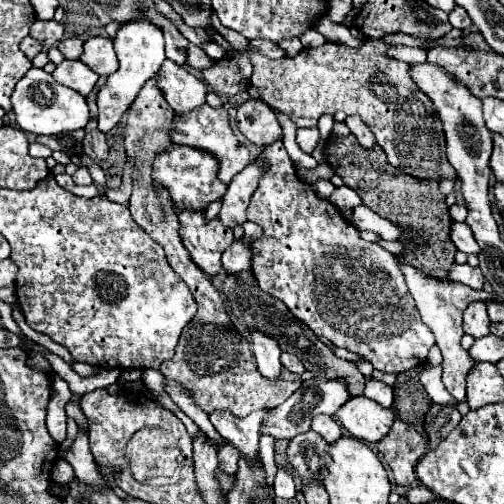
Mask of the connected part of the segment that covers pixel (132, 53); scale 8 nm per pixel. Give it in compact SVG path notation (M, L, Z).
M139 17L139 19L123 23L119 27L113 43L115 43L117 59L119 59L119 69L115 75L107 77L107 83L101 87L101 91L97 95L97 105L99 105L97 123L103 133L111 131L121 121L121 115L135 101L135 97L141 91L141 87L145 85L145 81L149 77L153 77L153 73L157 73L161 63L165 61L163 29L159 25L155 25L153 21L149 21L147 17Z

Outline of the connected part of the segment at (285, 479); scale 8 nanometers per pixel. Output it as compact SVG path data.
M279 467L277 477L275 477L275 483L273 483L273 489L275 489L275 495L281 497L281 499L291 499L291 497L295 497L297 487L295 487L293 475L291 475L289 471L285 471L283 467Z

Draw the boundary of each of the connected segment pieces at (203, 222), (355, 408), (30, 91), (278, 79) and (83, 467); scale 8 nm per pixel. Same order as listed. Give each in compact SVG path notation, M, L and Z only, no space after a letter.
M179 209L177 217L181 223L179 235L193 263L207 275L221 271L221 255L235 241L233 231L229 231L219 217L207 221L205 211Z
M357 395L339 407L335 417L355 439L377 443L389 431L395 413L365 395Z
M31 67L29 73L17 83L11 95L11 103L19 127L33 135L57 135L57 133L75 131L75 129L83 129L89 121L89 107L85 97L69 87L59 85L49 73L35 67Z
M363 39L363 45L357 49L351 49L339 43L325 43L317 49L303 49L297 57L269 59L261 53L253 53L251 63L255 71L251 75L251 85L257 89L259 97L267 105L285 113L297 127L317 127L319 117L325 113L335 115L337 111L343 111L347 115L359 115L363 123L375 133L377 143L383 147L393 167L419 179L435 179L435 181L451 179L453 181L457 179L457 175L447 161L443 123L437 117L437 113L431 109L433 101L415 85L413 77L409 75L411 71L409 63L387 57L387 51L391 47L393 45L385 43L383 39Z
M79 431L75 443L71 445L69 453L63 459L67 459L71 463L71 467L75 469L75 475L81 477L83 483L87 483L87 485L91 485L91 487L95 487L99 491L111 489L107 485L107 479L101 475L91 451L89 451L89 439L87 439L85 433Z

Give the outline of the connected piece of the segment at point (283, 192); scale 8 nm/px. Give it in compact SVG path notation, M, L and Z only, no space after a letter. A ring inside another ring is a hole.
M281 141L269 145L263 157L269 161L269 173L247 207L247 219L263 227L263 235L251 243L251 271L259 287L281 299L315 335L359 353L379 371L397 375L421 365L435 337L415 311L395 257L361 239L359 229L331 201L317 197L313 187L295 175Z

